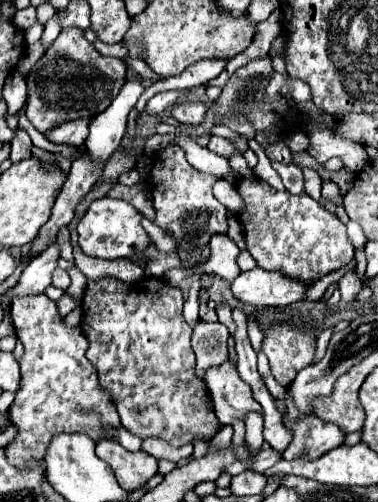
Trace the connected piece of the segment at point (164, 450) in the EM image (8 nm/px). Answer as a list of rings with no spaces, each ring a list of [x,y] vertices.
[[[144,438],[144,442],[142,442],[142,450],[148,452],[148,454],[152,454],[152,456],[158,458],[158,460],[166,458],[166,460],[170,460],[170,462],[176,464],[178,460],[188,458],[188,456],[192,454],[192,444],[174,448],[174,446],[170,446],[170,444],[168,444],[166,440],[162,440],[162,438]]]

